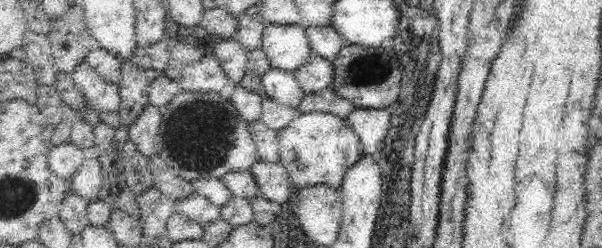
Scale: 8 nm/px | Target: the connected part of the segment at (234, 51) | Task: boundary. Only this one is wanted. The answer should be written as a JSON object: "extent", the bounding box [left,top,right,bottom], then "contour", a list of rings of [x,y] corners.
{"extent":[211,38,248,85],"contour":[[[235,38],[211,39],[212,54],[221,62],[229,82],[240,85],[247,71],[248,49]]]}

